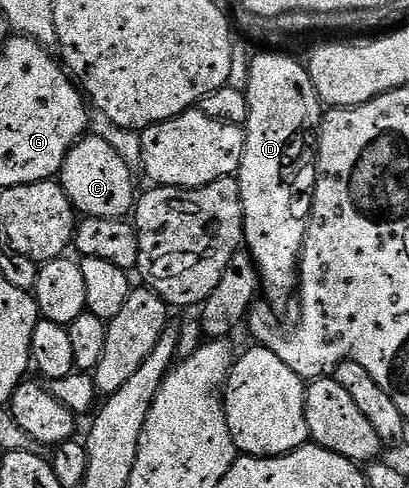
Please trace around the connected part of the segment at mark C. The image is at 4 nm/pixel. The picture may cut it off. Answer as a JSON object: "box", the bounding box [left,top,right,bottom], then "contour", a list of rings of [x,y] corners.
{"box":[59,135,139,219],"contour":[[[86,135],[71,147],[59,174],[59,184],[82,218],[125,219],[132,214],[139,196],[139,189],[133,186],[133,173],[111,143]]]}

